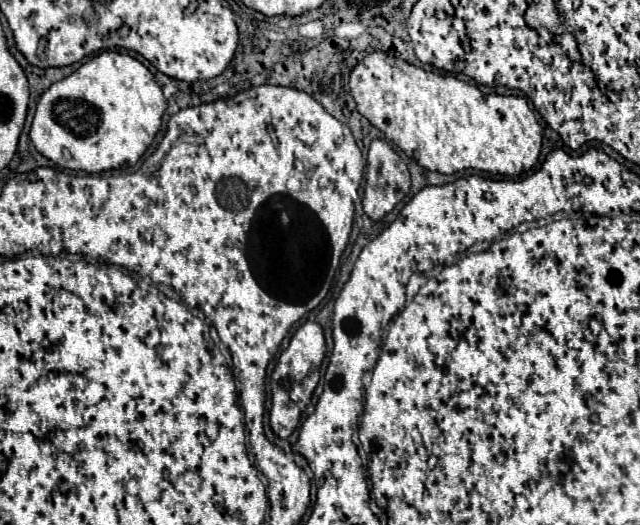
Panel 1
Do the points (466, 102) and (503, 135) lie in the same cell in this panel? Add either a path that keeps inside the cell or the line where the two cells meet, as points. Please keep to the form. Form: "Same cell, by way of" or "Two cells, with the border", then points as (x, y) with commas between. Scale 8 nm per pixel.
Same cell, by way of (485, 119)

